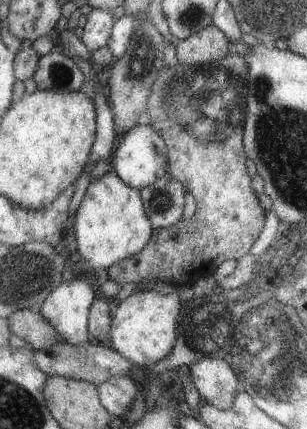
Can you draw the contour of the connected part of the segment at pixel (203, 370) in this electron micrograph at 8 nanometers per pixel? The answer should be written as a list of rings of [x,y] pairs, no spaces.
[[[215,355],[205,357],[195,365],[191,365],[187,375],[191,383],[197,387],[201,401],[215,405],[223,411],[233,405],[239,393],[245,393],[233,367],[223,359],[217,359]]]

